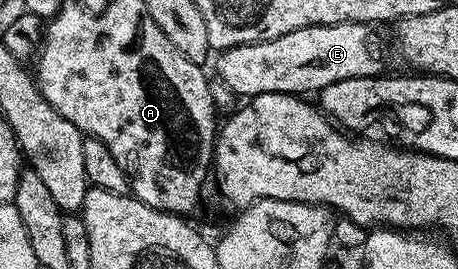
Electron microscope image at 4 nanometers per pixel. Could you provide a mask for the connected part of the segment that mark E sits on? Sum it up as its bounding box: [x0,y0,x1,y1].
[217,23,382,97]

